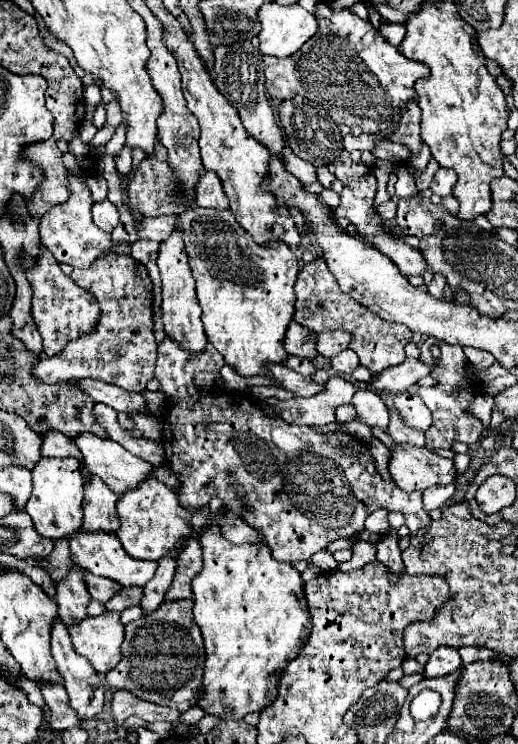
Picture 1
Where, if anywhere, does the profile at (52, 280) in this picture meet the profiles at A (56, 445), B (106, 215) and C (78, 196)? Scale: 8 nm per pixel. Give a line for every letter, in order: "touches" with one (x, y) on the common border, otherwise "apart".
A: apart
B: apart
C: touches (50, 251)

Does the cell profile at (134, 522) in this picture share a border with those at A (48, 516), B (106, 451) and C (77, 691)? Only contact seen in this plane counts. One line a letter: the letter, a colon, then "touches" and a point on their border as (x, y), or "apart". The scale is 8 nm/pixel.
A: apart
B: touches (137, 484)
C: apart

